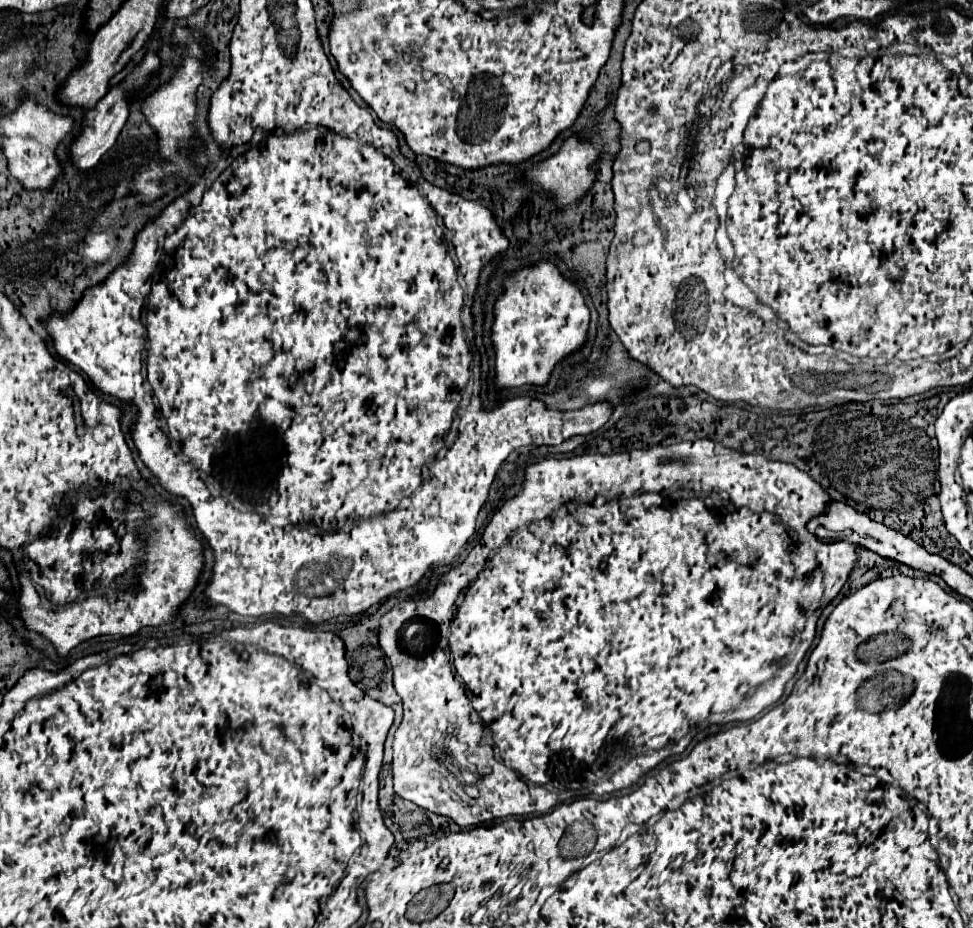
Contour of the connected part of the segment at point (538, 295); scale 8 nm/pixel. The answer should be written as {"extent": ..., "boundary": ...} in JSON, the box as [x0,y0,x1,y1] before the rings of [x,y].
{"extent":[495,262,589,388],"boundary":[[[551,262],[523,268],[505,280],[505,294],[495,302],[495,372],[499,388],[545,384],[551,368],[587,338],[589,310],[575,282],[565,280]]]}

